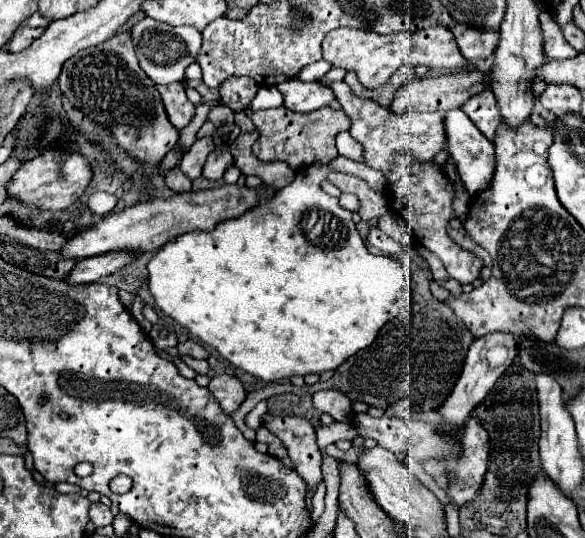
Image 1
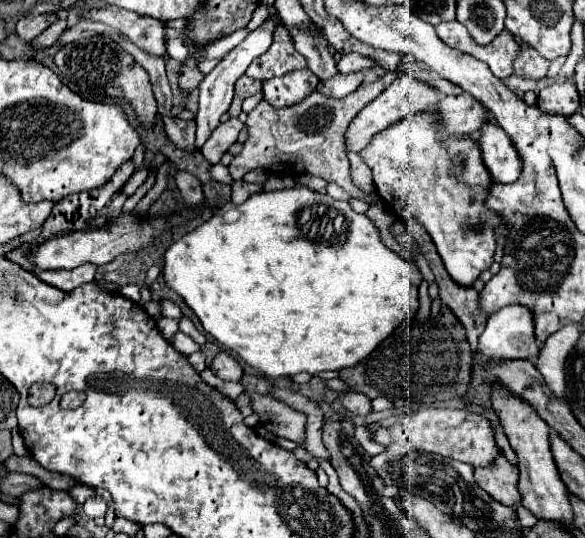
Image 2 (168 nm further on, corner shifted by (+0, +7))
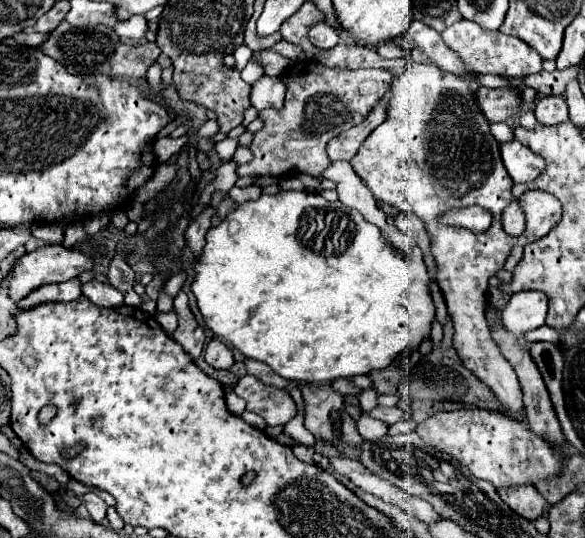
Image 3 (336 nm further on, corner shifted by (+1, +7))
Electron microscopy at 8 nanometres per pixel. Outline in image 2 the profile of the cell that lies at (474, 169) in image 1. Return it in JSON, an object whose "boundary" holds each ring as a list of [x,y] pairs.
{"boundary":[[[485,123],[479,131],[483,137],[477,139],[477,145],[493,183],[515,181],[521,173],[521,161],[515,147],[511,147],[511,139],[493,123]]]}

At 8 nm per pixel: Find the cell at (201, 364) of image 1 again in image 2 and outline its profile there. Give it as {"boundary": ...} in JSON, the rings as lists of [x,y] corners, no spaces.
{"boundary":[[[181,331],[175,333],[175,337],[171,339],[171,345],[173,345],[179,353],[183,353],[183,355],[191,355],[191,353],[195,353],[195,351],[201,349],[197,343],[189,341],[189,337],[187,337],[185,333],[181,333]]]}

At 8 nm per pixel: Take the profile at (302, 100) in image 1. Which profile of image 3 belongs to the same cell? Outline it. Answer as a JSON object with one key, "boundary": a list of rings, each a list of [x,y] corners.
{"boundary":[[[264,75],[264,77],[260,77],[260,81],[256,81],[252,85],[250,101],[258,111],[280,109],[284,103],[284,95],[286,95],[286,85],[278,77]]]}

